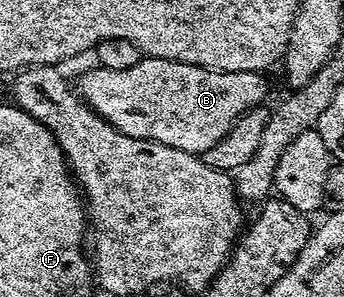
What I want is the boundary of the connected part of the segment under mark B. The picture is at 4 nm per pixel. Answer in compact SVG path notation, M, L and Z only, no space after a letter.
M146 56L140 57L133 68L94 69L80 76L77 93L109 125L130 138L169 144L169 148L181 148L181 152L200 156L213 148L244 112L260 105L267 94L267 82L263 79L266 77L257 70L206 70Z

